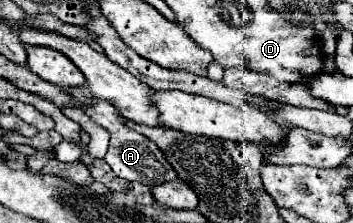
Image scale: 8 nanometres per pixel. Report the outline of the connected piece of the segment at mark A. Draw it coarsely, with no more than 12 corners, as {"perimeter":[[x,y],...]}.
{"perimeter":[[86,86],[86,114],[110,132],[106,162],[116,176],[150,188],[178,174],[146,136]]}

